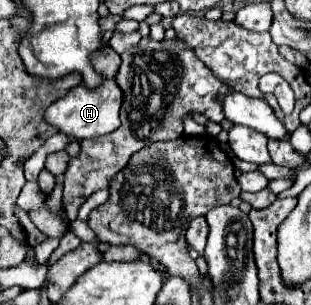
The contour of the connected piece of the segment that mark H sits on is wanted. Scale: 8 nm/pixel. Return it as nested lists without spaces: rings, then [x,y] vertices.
[[[106,79],[98,87],[88,87],[80,83],[78,87],[72,87],[64,97],[60,97],[56,103],[52,103],[44,115],[48,123],[58,127],[60,133],[74,135],[76,139],[96,139],[102,135],[108,135],[120,127],[120,105],[122,105],[122,89],[116,79]]]

